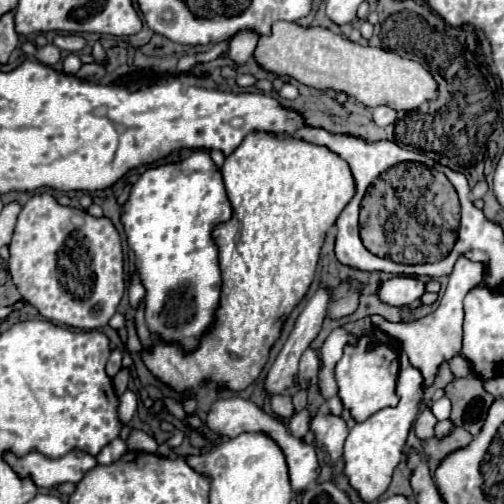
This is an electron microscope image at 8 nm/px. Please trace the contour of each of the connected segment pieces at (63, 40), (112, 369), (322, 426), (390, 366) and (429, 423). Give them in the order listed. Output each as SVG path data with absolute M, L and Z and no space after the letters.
M61 34L53 40L55 46L59 46L61 50L69 50L69 52L79 52L85 46L85 38L77 36L77 34Z
M113 350L107 362L107 376L113 378L121 370L121 350Z
M321 410L315 416L311 430L315 432L317 444L323 446L337 464L343 464L341 448L343 448L343 442L347 438L347 432L349 432L345 426L345 420L339 416L333 416L329 410Z
M373 326L363 336L357 336L355 344L347 344L341 360L335 364L335 380L337 380L337 396L341 398L343 408L347 408L355 422L367 420L377 410L399 404L399 396L395 392L395 384L399 378L399 344L387 332Z
M425 408L423 412L419 412L419 416L415 420L415 436L419 440L427 440L427 438L435 436L435 424L437 424L437 418L431 414L429 408Z

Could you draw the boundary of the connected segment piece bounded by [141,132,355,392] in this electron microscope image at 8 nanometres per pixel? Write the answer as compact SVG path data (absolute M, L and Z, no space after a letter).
M267 132L247 134L241 146L229 154L229 158L225 158L223 182L231 200L233 216L231 220L217 224L211 234L219 248L223 280L219 308L215 310L213 324L201 336L195 350L185 350L179 342L169 342L155 334L153 348L141 350L141 360L149 372L163 384L171 386L175 392L187 392L211 382L219 388L241 392L257 380L269 360L273 344L281 336L287 316L305 298L313 282L325 230L335 224L337 216L355 194L355 182L349 164L337 154L331 154L329 148L315 146L299 138L279 138Z

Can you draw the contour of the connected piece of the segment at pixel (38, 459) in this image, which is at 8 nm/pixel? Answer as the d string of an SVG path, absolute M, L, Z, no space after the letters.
M7 452L3 460L7 460L19 476L35 480L37 488L51 488L61 482L77 484L85 472L97 466L95 456L87 456L87 452L69 452L59 460L51 460L41 452L27 452L27 456L11 456L11 452Z

